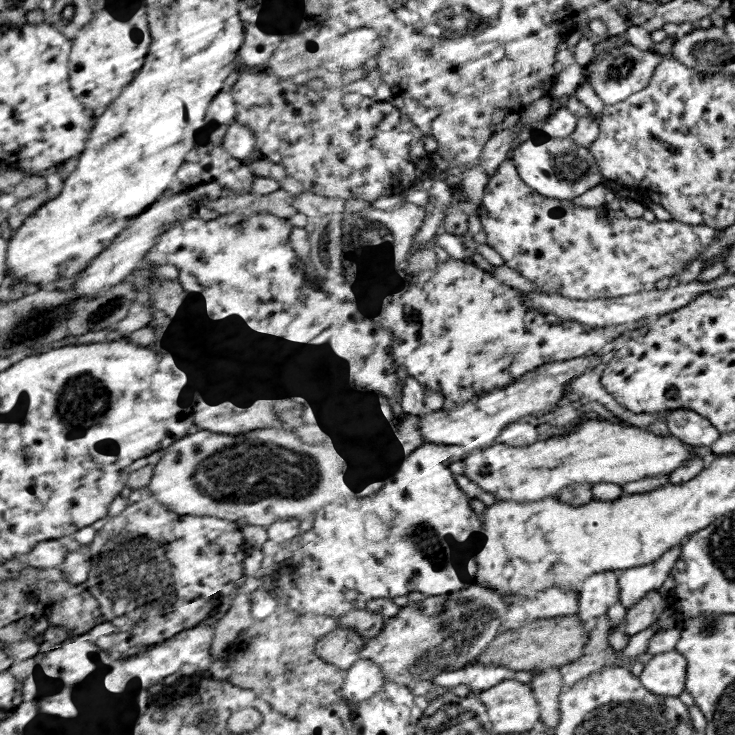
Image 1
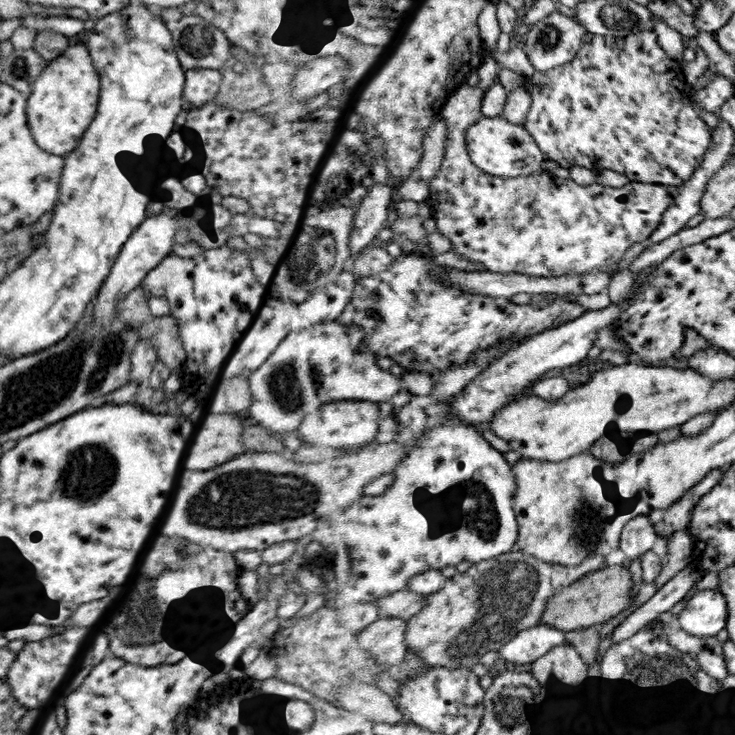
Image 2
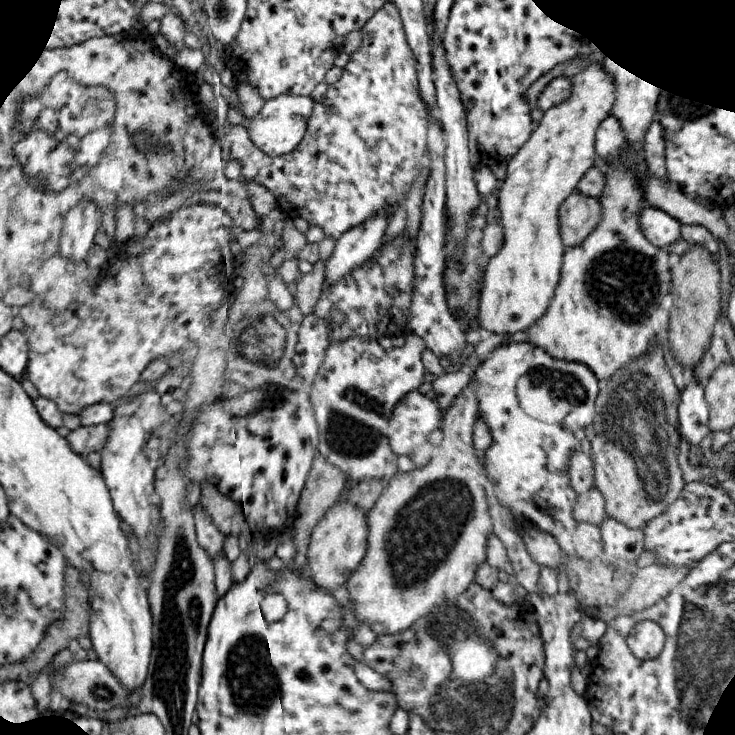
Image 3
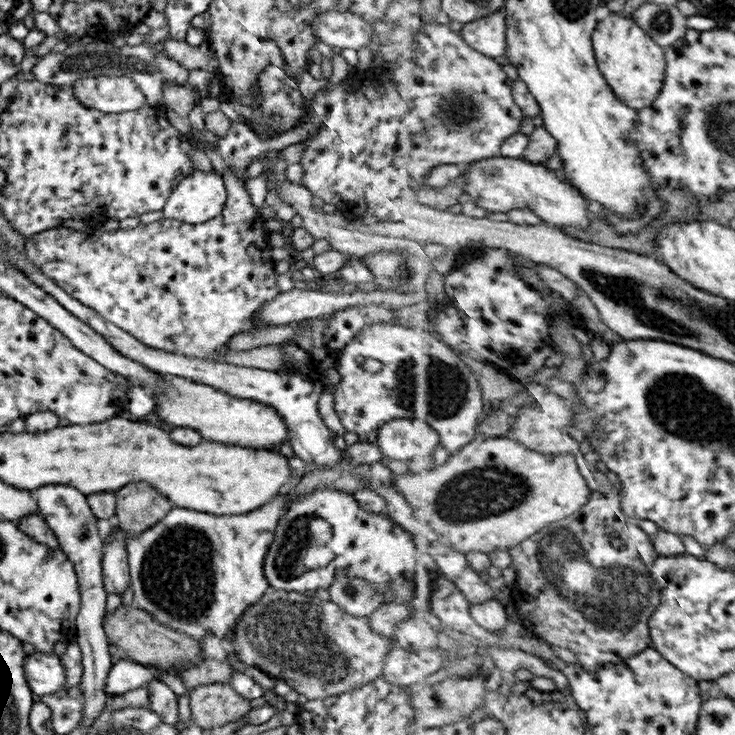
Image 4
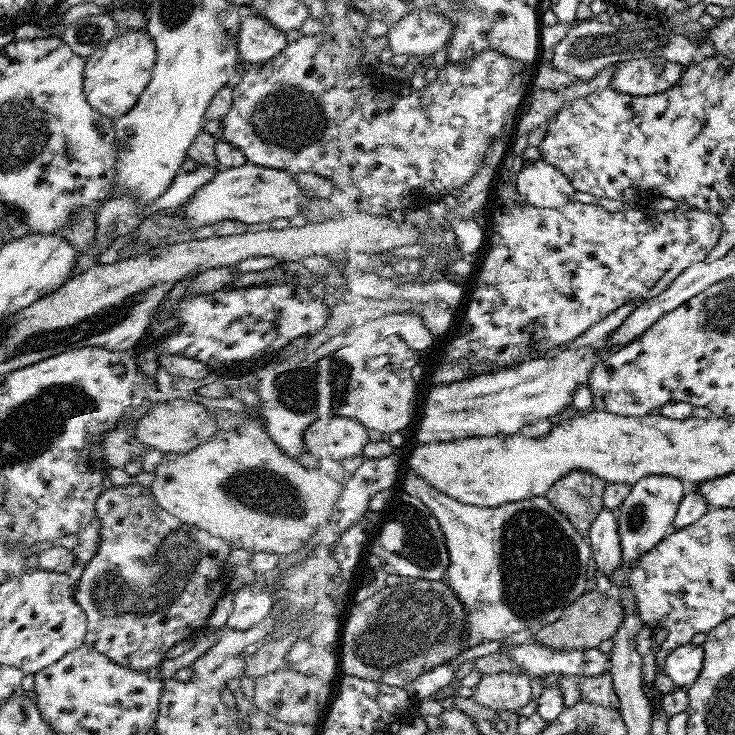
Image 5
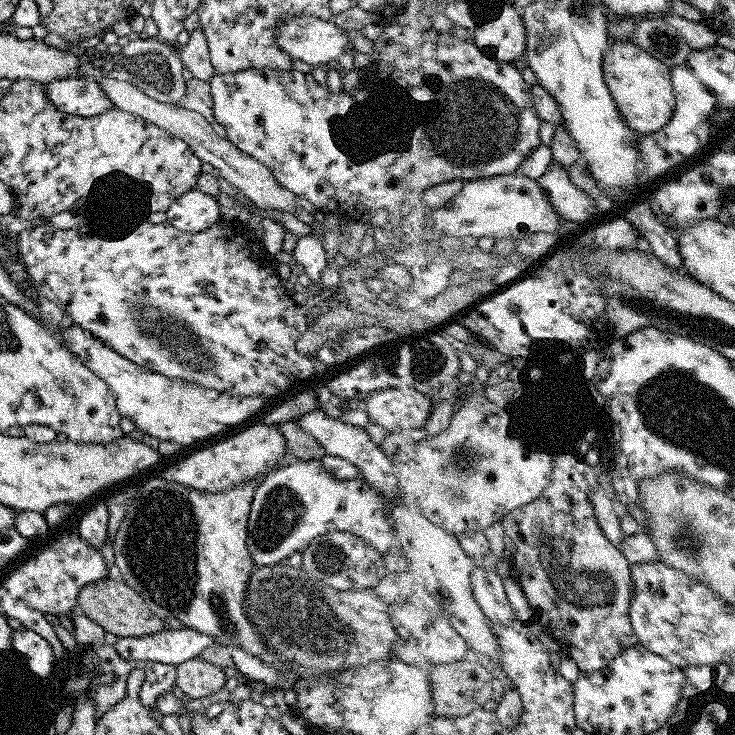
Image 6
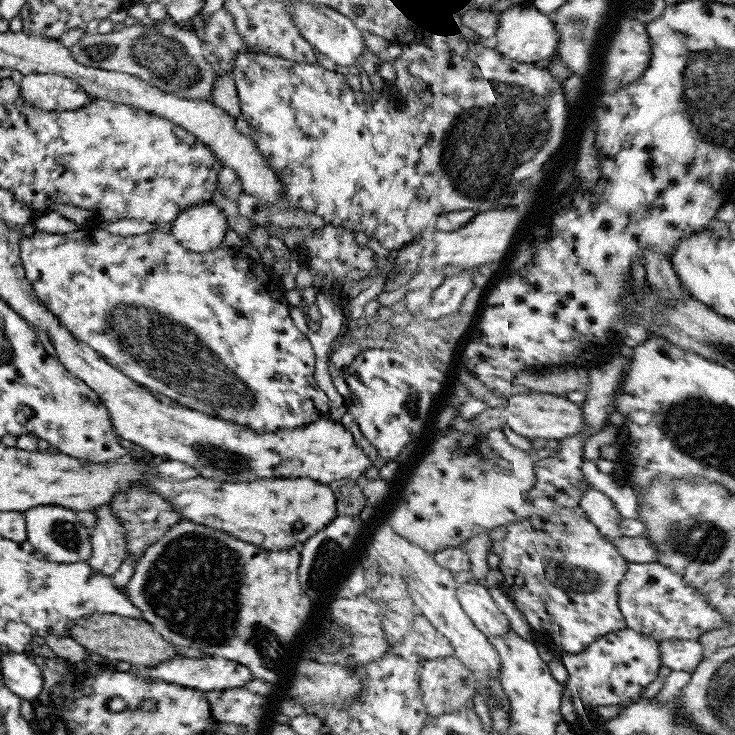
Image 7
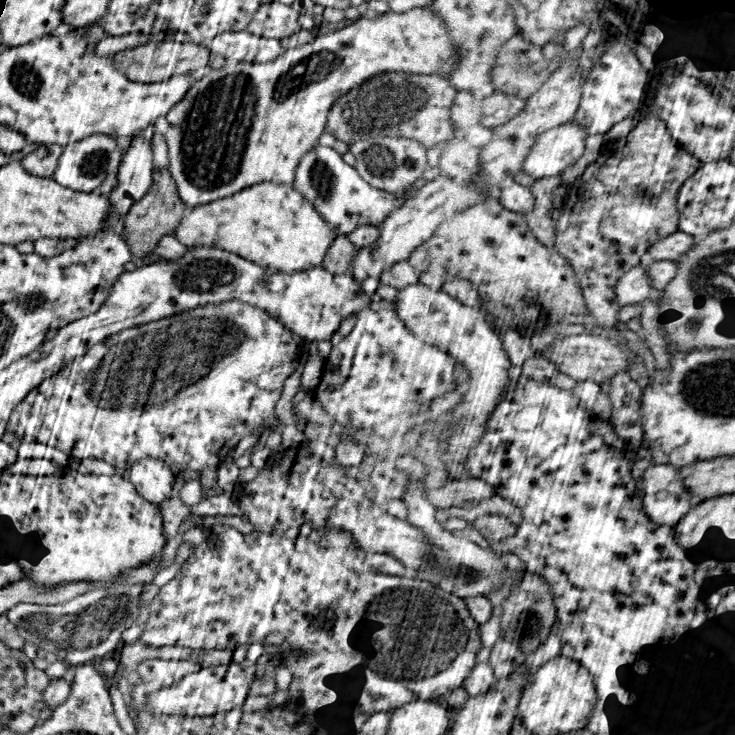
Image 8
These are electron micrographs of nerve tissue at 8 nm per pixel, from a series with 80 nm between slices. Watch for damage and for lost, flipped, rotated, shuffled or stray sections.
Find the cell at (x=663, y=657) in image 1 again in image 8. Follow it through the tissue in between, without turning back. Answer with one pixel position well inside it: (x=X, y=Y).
(x=85, y=2)

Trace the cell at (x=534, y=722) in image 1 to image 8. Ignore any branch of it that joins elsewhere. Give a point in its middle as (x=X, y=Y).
(x=274, y=19)

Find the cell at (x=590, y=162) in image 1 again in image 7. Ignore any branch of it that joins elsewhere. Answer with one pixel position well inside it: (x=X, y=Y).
(x=201, y=230)

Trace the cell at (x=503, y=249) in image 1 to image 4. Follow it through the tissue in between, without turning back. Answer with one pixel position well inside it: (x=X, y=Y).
(x=180, y=288)

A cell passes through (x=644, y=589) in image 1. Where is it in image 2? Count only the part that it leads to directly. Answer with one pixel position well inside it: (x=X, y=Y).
(x=676, y=519)

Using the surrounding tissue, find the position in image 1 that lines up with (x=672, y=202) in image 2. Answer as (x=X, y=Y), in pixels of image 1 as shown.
(x=714, y=244)

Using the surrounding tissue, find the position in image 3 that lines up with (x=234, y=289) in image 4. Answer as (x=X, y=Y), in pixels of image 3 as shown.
(x=348, y=205)

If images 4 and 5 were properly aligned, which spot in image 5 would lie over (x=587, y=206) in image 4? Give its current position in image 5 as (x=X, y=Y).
(x=160, y=214)

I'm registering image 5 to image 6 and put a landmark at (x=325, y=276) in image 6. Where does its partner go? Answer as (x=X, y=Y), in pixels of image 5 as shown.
(x=454, y=262)

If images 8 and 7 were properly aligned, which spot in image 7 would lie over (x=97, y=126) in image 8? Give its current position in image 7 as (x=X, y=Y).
(x=53, y=565)

